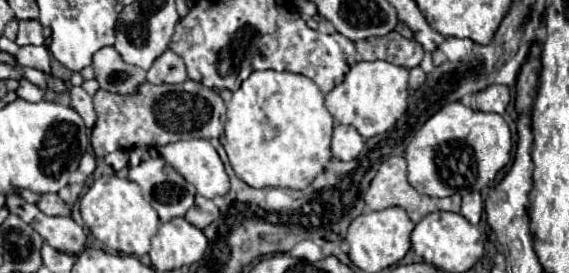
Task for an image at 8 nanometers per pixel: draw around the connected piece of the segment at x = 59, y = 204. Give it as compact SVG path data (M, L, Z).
M45 193L39 201L39 209L47 215L69 215L69 207L59 199L57 193Z

